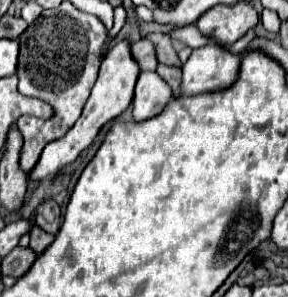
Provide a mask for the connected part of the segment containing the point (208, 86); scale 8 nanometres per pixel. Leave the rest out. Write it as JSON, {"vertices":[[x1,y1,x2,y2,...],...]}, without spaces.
{"vertices":[[217,44,191,52,183,64,183,96,227,90,239,76,241,54,231,54]]}

